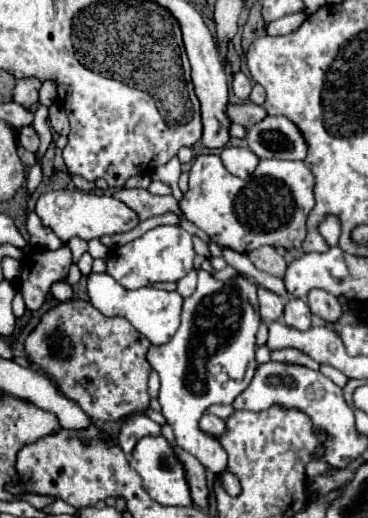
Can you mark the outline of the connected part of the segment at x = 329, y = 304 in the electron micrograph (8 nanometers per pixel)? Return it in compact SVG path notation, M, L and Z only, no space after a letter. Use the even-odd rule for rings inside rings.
M314 288L312 292L308 292L308 306L310 306L312 314L320 316L328 324L334 324L342 316L342 306L336 300L336 296L332 296L330 292L324 292L320 288Z

